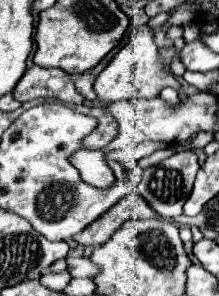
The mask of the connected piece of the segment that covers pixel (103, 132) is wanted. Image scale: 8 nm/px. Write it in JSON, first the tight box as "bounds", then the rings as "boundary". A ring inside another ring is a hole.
{"bounds":[77,105,117,149],"boundary":[[[79,105],[77,111],[85,113],[85,115],[93,115],[97,119],[97,127],[81,141],[81,145],[85,149],[103,149],[117,135],[117,123],[113,123],[113,119],[109,119],[105,115],[105,111],[101,111],[101,107]]]}

